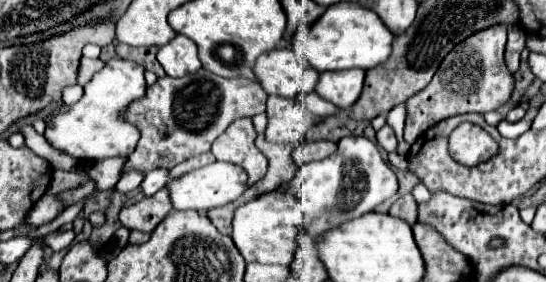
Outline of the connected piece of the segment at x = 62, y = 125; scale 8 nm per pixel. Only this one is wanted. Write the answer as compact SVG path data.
M119 57L109 59L105 67L85 85L85 95L77 105L63 105L61 113L47 119L47 141L77 159L99 161L107 157L129 157L137 147L139 131L121 121L119 111L123 111L129 101L141 97L145 89L145 69L141 65Z

